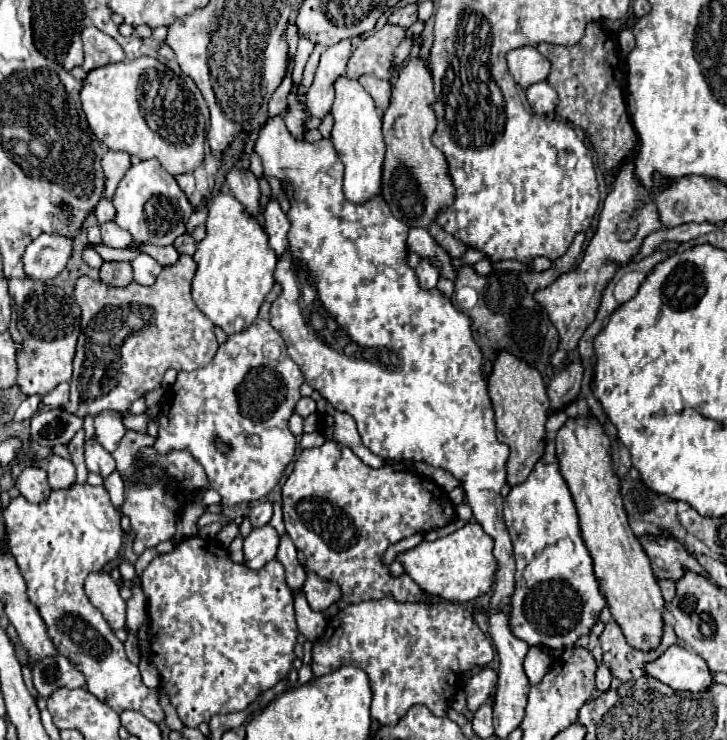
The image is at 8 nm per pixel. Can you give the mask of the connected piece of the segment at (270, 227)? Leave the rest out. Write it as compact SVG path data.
M271 200L267 204L265 210L265 232L269 236L269 248L277 254L283 256L285 250L289 248L289 240L287 240L287 232L289 232L289 220L285 216L285 212L281 210L277 200Z

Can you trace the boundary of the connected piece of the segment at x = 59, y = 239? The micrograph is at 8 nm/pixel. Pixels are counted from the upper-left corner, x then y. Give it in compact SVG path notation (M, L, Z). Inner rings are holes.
M41 234L27 246L23 254L25 276L41 282L53 280L59 272L63 272L67 260L71 258L71 248L73 240L69 238L57 234Z

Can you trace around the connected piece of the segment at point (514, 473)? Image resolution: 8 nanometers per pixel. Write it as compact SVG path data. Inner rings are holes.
M501 352L497 356L487 388L495 410L497 440L511 448L507 460L507 484L513 488L525 482L525 478L531 474L533 466L537 464L537 458L545 454L545 438L547 438L545 422L549 410L549 398L541 374L507 352Z

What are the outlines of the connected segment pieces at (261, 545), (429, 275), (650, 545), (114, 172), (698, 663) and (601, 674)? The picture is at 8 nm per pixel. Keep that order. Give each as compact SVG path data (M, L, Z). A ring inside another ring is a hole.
M269 524L255 528L245 538L245 544L243 544L247 568L261 570L261 566L265 566L265 562L275 558L277 546L279 546L279 534L275 532L275 528L271 528Z
M423 258L423 260L419 262L419 266L415 268L415 274L417 274L419 284L421 284L423 288L435 288L435 286L437 286L437 280L441 278L439 266L435 266L429 258Z
M645 536L645 538L641 538L641 546L651 560L653 574L659 580L669 578L669 580L677 582L677 578L681 578L681 574L685 574L685 570L701 574L703 578L709 578L709 574L701 568L701 564L675 538L667 538L665 544L657 544L655 538Z
M107 150L103 156L103 172L105 172L105 198L113 198L113 192L119 184L119 180L123 178L123 174L127 172L127 168L131 166L131 156L127 152L113 152Z
M669 646L657 660L645 664L645 676L657 678L673 690L701 692L711 686L711 672L705 660L683 646Z
M599 664L599 668L597 668L597 672L595 672L595 682L597 682L597 690L601 690L601 692L605 692L605 690L609 690L609 684L611 684L611 672L609 672L609 668L607 666L603 666L603 664Z

